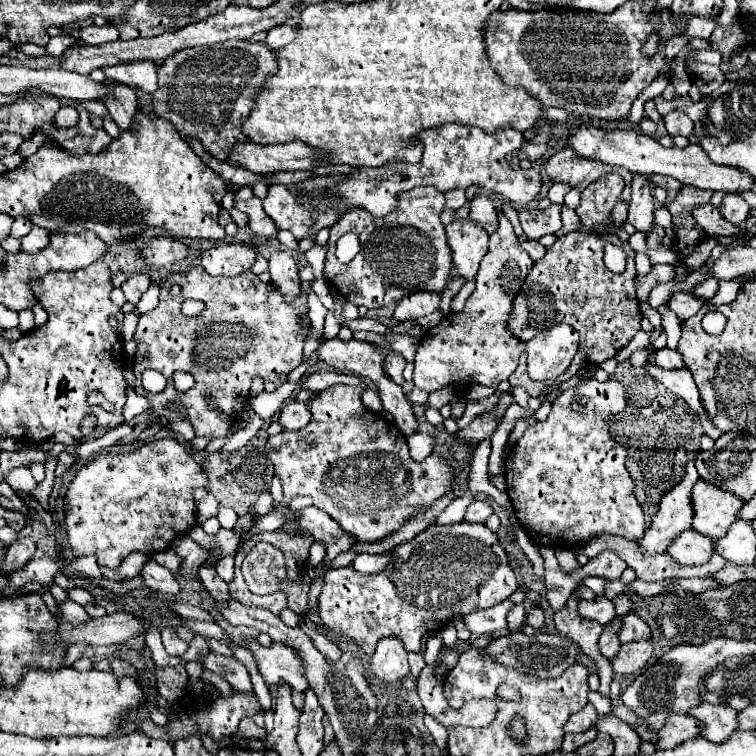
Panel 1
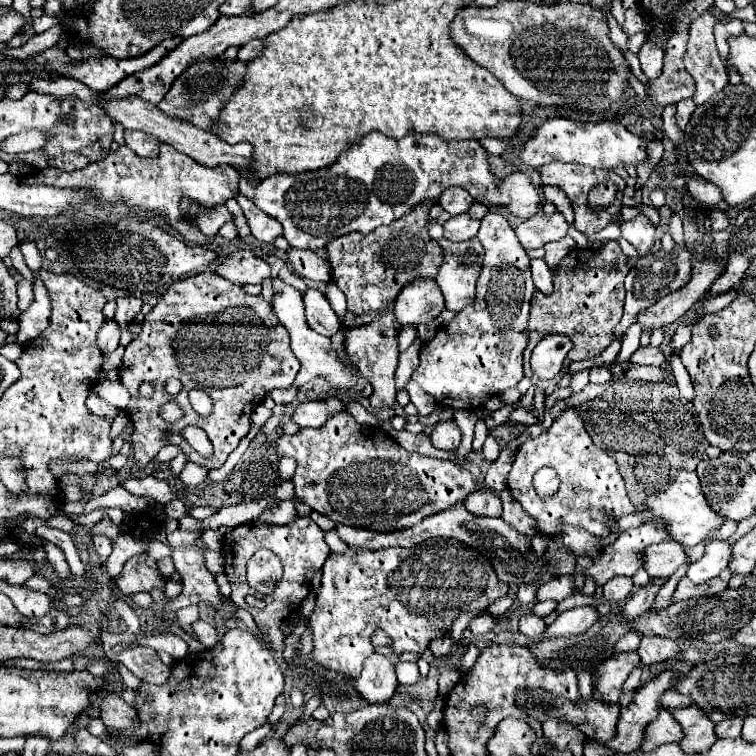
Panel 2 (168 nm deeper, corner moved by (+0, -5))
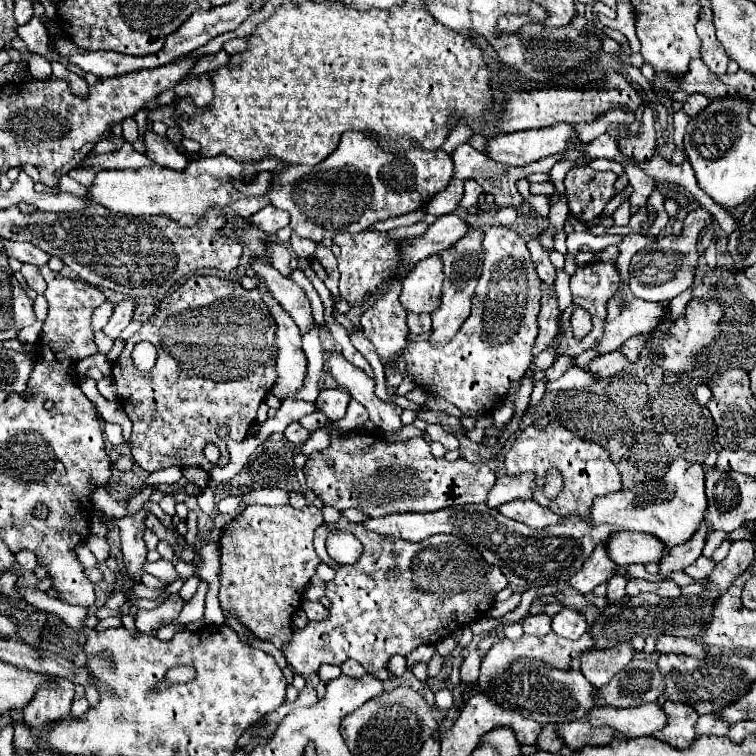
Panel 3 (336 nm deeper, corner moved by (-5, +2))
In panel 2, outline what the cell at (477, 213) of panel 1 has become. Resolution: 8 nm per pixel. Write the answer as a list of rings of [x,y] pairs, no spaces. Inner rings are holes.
[[[460,213],[444,223],[444,237],[452,241],[468,241],[476,237],[480,229],[480,219],[472,219],[468,213]]]

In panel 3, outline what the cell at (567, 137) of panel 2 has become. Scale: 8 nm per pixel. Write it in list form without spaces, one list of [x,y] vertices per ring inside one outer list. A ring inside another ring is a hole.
[[[557,124],[545,130],[499,134],[487,140],[487,156],[507,166],[525,166],[539,158],[565,152],[569,138],[573,138],[575,144],[581,144],[577,132],[569,124]]]

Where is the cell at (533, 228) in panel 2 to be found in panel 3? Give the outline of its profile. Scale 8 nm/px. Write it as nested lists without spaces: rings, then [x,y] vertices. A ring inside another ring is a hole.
[[[531,238],[527,242],[527,248],[531,252],[531,258],[533,258],[533,264],[535,264],[535,270],[537,270],[537,276],[541,278],[541,282],[545,282],[547,286],[553,286],[557,272],[555,272],[553,264],[551,264],[547,252],[541,248],[539,238]]]

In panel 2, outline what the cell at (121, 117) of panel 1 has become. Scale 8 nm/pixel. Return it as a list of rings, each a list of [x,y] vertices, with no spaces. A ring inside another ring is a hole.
[[[128,129],[124,131],[124,141],[134,153],[138,153],[142,157],[154,157],[158,153],[158,145],[160,145],[160,141],[156,137],[148,135],[144,131],[128,131]]]

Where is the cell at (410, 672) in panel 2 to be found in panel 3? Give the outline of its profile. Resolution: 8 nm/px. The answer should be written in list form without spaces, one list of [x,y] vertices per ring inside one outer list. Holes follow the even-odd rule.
[[[419,646],[417,650],[413,650],[409,656],[407,656],[407,664],[415,664],[415,662],[429,662],[433,656],[433,648],[431,646]]]

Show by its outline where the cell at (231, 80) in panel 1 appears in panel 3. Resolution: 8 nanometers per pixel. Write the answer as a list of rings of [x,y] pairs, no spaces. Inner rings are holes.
[[[209,74],[199,78],[185,78],[175,86],[175,92],[179,98],[193,98],[197,106],[207,106],[213,100],[213,86],[209,82]]]

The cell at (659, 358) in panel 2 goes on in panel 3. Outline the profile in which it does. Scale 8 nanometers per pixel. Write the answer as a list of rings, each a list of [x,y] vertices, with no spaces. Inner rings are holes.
[[[633,336],[633,338],[625,340],[619,350],[623,352],[623,356],[625,356],[629,362],[635,362],[635,360],[639,358],[643,346],[647,346],[647,336]]]

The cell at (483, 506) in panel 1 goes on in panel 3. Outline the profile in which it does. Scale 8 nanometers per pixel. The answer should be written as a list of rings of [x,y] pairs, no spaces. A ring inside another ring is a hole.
[[[523,472],[523,474],[517,474],[517,476],[501,476],[501,478],[497,478],[493,490],[489,492],[487,506],[499,508],[501,504],[517,500],[517,498],[531,500],[535,488],[537,488],[537,484],[535,484],[533,472],[527,472],[527,474]]]

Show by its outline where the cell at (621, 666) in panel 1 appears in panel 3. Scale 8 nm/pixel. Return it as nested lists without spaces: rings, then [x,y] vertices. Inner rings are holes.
[[[617,644],[605,650],[587,650],[581,654],[581,674],[595,686],[601,688],[613,674],[617,674],[623,666],[627,666],[633,658],[631,644]]]

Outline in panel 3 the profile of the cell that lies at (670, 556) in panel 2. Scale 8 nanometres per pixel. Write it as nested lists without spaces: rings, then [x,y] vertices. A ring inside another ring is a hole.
[[[615,532],[607,540],[607,556],[617,566],[629,566],[629,564],[647,564],[657,562],[661,558],[661,542],[653,538],[651,534],[641,532]]]

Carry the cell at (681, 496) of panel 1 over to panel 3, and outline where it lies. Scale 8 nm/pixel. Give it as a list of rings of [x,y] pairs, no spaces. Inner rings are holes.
[[[597,546],[593,550],[593,554],[585,560],[583,568],[573,574],[569,578],[569,584],[579,592],[579,594],[589,594],[593,592],[595,586],[599,586],[601,582],[607,582],[617,566],[613,566],[613,562],[609,562],[609,556],[605,554],[605,546]]]

